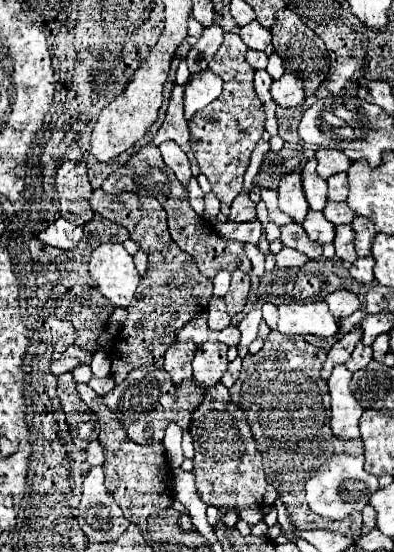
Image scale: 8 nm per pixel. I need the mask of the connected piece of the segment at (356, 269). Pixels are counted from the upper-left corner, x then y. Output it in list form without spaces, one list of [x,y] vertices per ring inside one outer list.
[[[367,256],[367,258],[359,258],[351,268],[349,268],[349,272],[351,272],[351,276],[357,280],[357,282],[361,282],[361,284],[373,284],[373,266],[375,266],[375,262],[373,262],[373,256]]]

